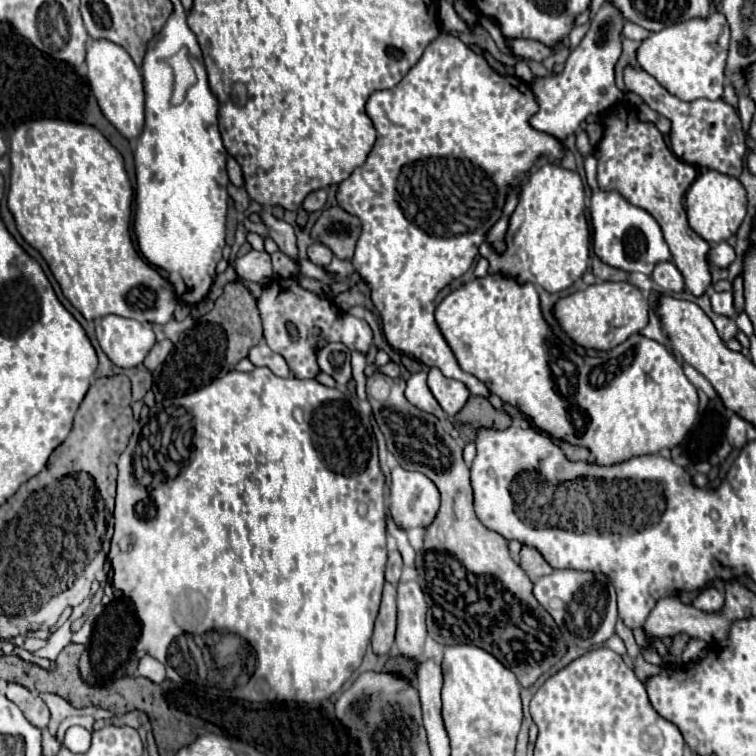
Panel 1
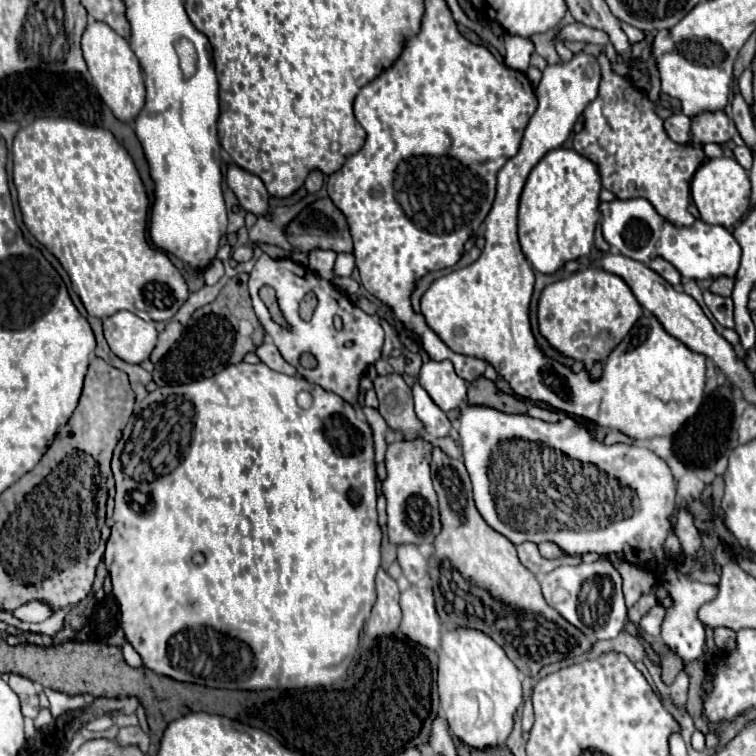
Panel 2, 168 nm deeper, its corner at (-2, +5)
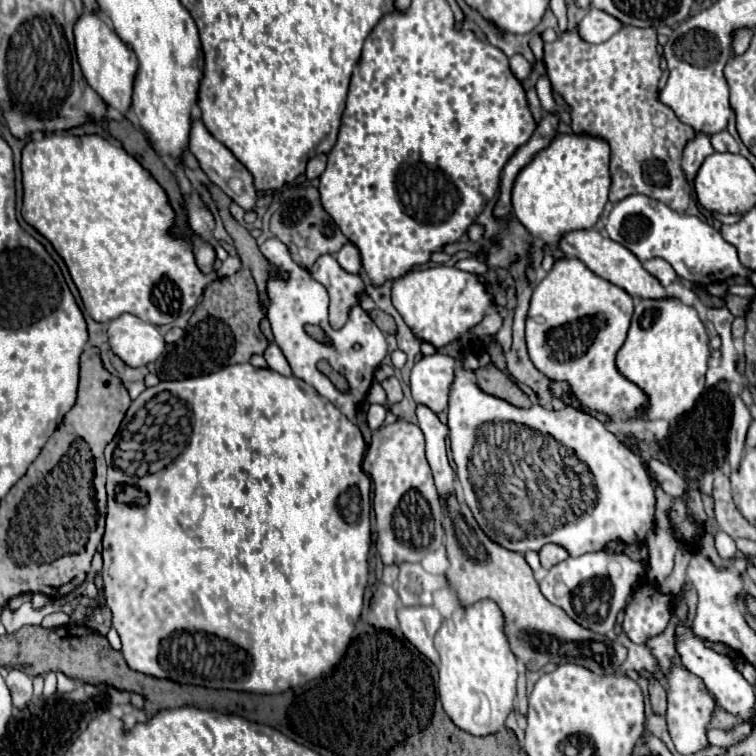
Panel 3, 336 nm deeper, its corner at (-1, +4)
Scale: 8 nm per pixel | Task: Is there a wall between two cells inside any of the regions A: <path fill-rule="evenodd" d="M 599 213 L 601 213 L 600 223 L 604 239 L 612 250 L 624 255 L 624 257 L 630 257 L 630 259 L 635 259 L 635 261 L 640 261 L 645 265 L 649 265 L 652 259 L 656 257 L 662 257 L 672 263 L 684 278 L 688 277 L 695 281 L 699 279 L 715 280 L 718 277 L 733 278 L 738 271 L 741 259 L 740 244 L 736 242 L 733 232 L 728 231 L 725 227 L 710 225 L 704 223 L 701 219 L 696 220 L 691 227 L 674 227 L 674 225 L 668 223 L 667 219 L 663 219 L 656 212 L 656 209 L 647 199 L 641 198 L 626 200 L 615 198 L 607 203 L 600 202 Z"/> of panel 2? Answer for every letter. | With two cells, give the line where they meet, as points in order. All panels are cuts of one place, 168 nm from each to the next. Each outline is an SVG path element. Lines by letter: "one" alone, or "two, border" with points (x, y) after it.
A: one

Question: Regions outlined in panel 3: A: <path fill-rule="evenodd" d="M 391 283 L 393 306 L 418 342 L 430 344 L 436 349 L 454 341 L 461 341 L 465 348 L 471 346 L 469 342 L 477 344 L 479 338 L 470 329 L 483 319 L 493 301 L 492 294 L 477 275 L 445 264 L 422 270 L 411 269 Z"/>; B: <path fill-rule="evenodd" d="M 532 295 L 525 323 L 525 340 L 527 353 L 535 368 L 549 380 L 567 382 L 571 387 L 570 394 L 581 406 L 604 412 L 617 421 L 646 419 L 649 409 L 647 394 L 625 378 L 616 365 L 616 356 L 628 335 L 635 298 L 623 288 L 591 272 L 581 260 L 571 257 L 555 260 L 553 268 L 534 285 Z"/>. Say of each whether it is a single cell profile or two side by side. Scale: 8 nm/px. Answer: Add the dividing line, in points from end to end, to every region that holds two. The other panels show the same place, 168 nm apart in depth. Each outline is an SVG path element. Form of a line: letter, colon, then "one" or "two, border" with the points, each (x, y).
A: one
B: one

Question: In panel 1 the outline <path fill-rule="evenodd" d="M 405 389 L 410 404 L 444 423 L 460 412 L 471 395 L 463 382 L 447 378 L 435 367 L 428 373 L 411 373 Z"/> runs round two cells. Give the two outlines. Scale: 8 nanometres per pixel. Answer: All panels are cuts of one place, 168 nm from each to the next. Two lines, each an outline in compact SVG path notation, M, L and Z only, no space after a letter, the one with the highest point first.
M435 367L427 373L427 387L450 419L460 412L471 395L463 382L447 378Z
M426 372L411 373L405 389L405 396L408 402L413 404L415 408L418 408L419 411L427 412L427 414L431 414L431 416L438 418L444 423L450 420L446 412L443 412L438 401L434 399L430 388L427 387Z

